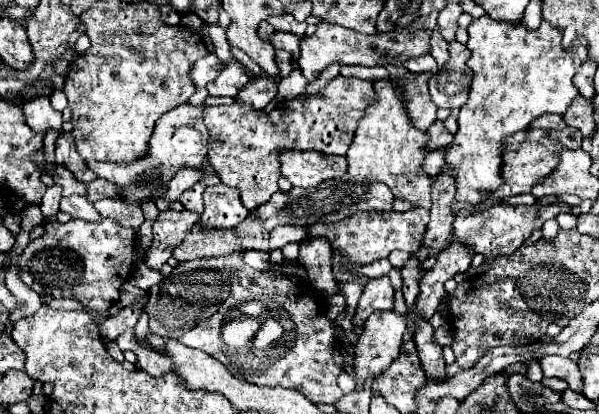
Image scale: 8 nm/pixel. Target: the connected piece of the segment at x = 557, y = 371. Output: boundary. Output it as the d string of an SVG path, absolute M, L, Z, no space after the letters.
M543 357L541 359L541 367L545 377L559 377L565 379L569 383L569 389L581 393L581 373L575 361L571 361L569 357Z

